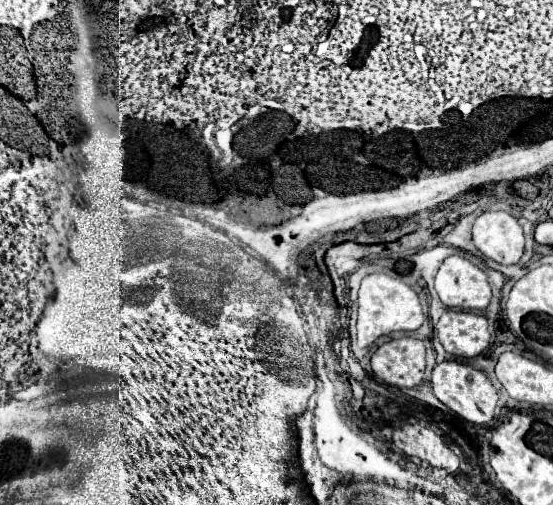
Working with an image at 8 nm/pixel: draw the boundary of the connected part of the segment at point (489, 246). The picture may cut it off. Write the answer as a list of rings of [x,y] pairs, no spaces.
[[[488,211],[474,221],[474,245],[502,265],[514,265],[524,253],[524,233],[516,217],[506,211]]]

